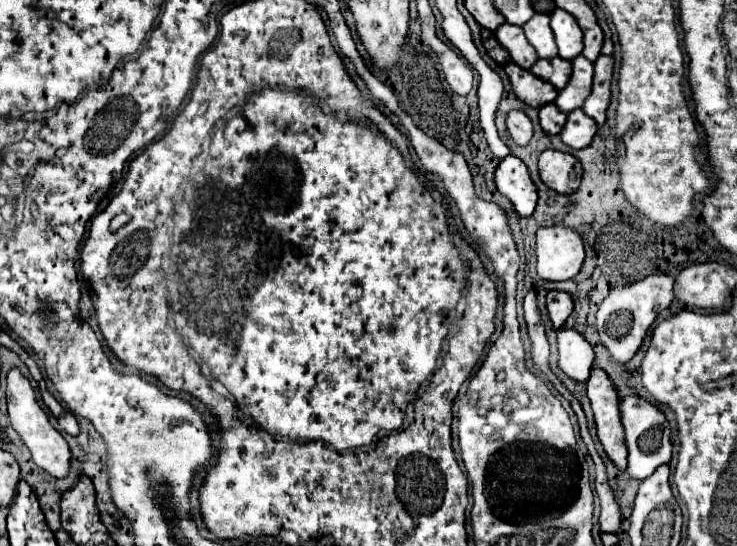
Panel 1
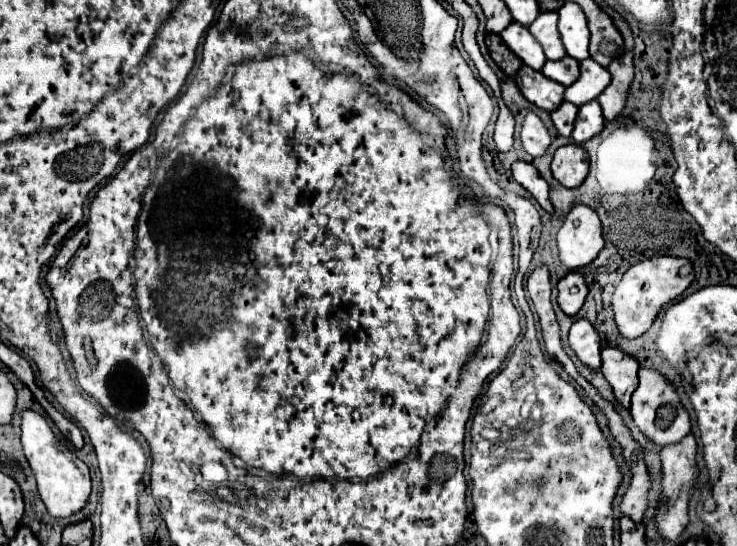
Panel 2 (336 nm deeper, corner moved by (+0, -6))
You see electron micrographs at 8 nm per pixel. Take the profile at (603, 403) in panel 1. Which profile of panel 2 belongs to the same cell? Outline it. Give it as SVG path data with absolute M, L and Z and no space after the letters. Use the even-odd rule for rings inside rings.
M618 347L602 349L602 373L612 385L616 401L622 407L630 407L630 397L638 387L638 369L640 363L636 363L632 355L624 355Z

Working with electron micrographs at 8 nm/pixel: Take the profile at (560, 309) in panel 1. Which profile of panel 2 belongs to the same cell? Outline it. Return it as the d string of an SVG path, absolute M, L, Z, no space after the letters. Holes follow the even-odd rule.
M570 271L558 281L558 305L566 315L576 315L588 295L588 285L578 271Z

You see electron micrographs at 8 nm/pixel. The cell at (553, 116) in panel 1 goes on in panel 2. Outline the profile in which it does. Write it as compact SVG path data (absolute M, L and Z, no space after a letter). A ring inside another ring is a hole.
M564 101L556 111L552 111L552 121L558 129L558 133L562 137L570 137L572 135L572 129L574 129L574 119L578 115L578 107Z

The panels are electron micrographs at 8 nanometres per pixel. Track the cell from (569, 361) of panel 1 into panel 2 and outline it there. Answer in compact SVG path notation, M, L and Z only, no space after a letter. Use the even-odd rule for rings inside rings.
M578 319L572 323L570 327L570 347L574 349L574 353L578 355L578 359L582 363L586 363L592 369L600 367L600 349L602 349L602 341L598 331L594 329L594 325L588 319Z

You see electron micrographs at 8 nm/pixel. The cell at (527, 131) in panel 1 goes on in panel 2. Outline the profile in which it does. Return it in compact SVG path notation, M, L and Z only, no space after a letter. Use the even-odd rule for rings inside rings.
M528 113L522 125L522 143L532 157L542 157L552 143L548 129L536 113Z

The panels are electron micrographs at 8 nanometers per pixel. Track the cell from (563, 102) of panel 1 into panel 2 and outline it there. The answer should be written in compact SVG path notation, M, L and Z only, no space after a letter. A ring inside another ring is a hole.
M584 59L580 63L580 77L566 89L564 99L574 105L584 105L592 99L596 99L610 83L610 73L602 65L598 65L594 59Z

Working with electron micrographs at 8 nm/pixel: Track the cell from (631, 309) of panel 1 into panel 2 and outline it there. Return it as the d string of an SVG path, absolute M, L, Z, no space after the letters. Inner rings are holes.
M662 255L662 257L654 257L654 259L644 259L640 263L632 265L624 273L624 277L622 277L622 281L612 297L614 319L618 323L620 333L628 339L636 339L642 333L646 333L652 327L658 311L666 303L670 303L678 295L682 295L690 287L692 281L694 281L692 263L688 259L682 259L682 257Z

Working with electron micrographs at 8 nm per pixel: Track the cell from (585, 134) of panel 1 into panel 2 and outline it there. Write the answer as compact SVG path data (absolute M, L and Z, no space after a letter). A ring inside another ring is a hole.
M590 101L590 103L582 105L578 111L578 117L576 117L576 123L574 123L574 133L572 133L574 143L584 143L584 141L592 139L594 135L598 135L604 129L604 123L606 123L606 119L602 115L598 101Z

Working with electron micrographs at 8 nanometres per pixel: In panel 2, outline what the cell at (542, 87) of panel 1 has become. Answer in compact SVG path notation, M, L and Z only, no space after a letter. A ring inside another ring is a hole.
M524 65L518 71L516 79L520 81L522 77L530 77L532 79L532 87L522 87L520 85L522 95L530 103L534 103L534 105L538 105L538 107L542 107L546 111L554 111L564 101L564 87L560 83L544 77L540 71L534 71L534 69L530 69L530 67Z

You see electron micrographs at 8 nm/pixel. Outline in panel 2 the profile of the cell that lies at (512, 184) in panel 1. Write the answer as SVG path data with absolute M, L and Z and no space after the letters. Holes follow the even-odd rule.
M516 161L512 165L512 173L514 173L514 179L524 187L528 189L534 199L540 203L540 207L546 211L546 213L554 213L554 207L550 203L550 197L548 197L548 183L542 179L542 175L536 171L536 167L532 163L526 163L526 161Z

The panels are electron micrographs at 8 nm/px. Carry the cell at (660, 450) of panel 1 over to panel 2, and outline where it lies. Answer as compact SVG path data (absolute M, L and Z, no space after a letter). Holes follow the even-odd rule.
M640 369L640 373L638 373L638 389L632 395L630 413L634 417L634 423L640 427L640 431L648 439L652 439L654 443L658 443L662 447L678 443L684 435L690 433L690 415L688 415L686 407L682 405L674 385L668 383L668 379L664 379L664 375L660 375L658 371Z

